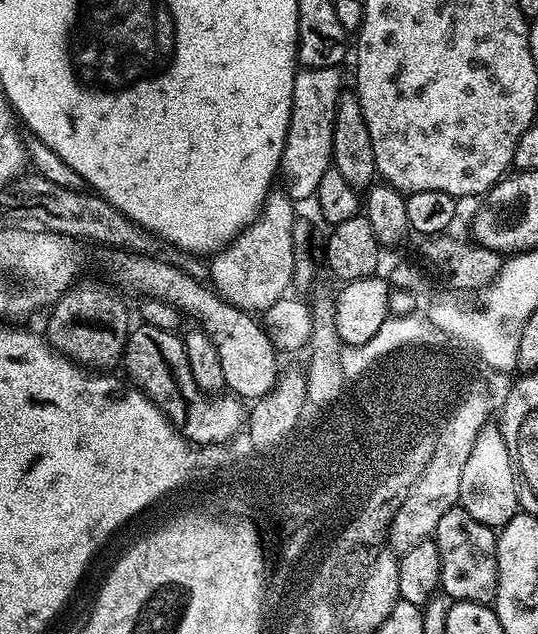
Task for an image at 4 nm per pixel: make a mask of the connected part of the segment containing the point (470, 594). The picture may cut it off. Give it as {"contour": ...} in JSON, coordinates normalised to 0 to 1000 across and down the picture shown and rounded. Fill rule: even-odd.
{"contour":[[[853,797],[822,809],[807,849],[818,874],[818,926],[835,946],[903,953],[920,946],[926,929],[922,845],[916,833],[896,822],[881,822]]]}

